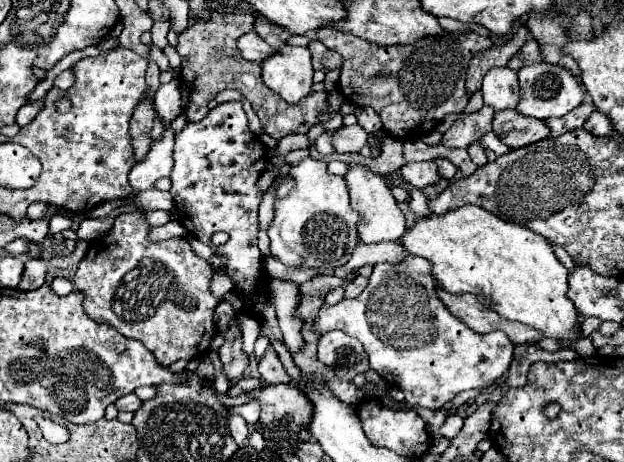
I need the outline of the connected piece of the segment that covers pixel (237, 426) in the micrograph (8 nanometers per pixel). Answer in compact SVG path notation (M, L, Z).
M232 415L232 417L230 417L230 435L234 437L234 441L236 441L238 445L242 445L242 443L248 439L248 435L250 435L248 423L246 423L242 417Z

